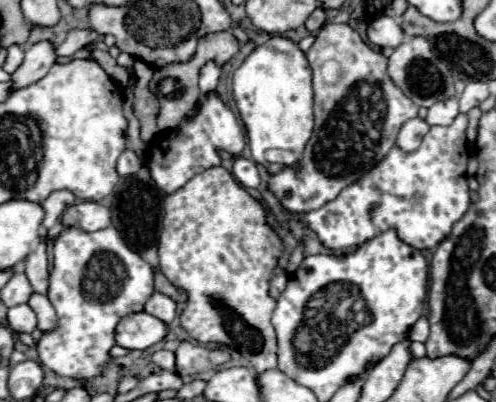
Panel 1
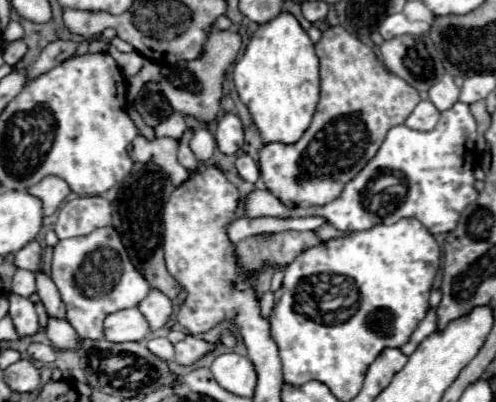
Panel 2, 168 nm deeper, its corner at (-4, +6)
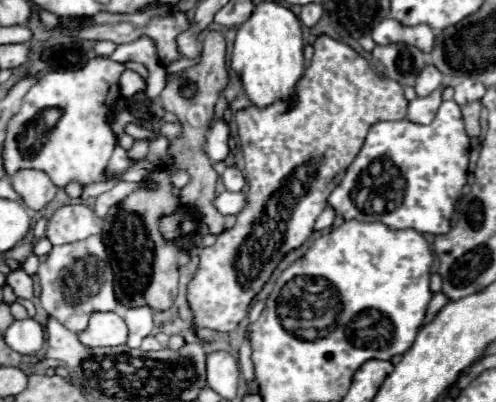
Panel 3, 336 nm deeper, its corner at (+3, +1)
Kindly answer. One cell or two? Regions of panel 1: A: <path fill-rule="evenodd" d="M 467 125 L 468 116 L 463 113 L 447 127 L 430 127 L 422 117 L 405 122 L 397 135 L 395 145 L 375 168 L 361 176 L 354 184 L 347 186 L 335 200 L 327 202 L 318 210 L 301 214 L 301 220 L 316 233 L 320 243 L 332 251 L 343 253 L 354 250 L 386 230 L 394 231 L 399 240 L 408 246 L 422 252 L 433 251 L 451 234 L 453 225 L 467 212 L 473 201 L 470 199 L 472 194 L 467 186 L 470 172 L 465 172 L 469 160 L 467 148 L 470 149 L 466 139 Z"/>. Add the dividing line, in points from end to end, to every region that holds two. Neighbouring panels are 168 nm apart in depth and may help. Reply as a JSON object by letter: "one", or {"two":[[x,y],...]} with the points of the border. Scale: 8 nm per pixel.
{"A":{"two":[[430,127],[413,151],[402,151],[394,146]]}}

